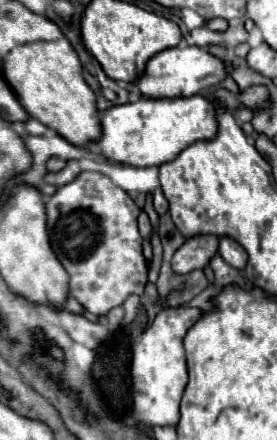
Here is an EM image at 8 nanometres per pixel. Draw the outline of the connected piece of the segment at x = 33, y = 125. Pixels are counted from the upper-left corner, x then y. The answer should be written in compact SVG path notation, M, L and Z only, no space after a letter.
M28 119L24 125L22 125L22 129L28 133L28 135L44 135L46 133L46 125L42 125L38 119Z

